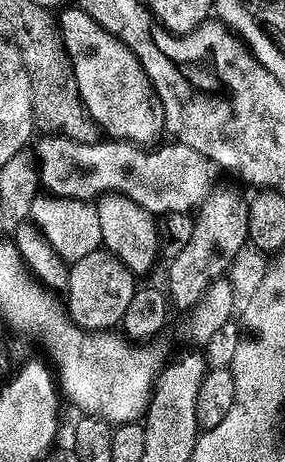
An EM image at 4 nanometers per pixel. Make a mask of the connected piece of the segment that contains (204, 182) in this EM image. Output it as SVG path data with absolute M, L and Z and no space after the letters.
M52 140L41 145L38 153L40 165L40 184L51 197L63 200L97 201L107 194L126 196L132 202L136 202L144 211L151 214L190 214L206 201L206 197L215 191L214 179L218 172L214 169L213 159L190 158L185 160L183 153L166 152L159 150L152 152L137 152L131 148L119 148L117 146L101 146L98 148L85 148L76 146L72 142Z

